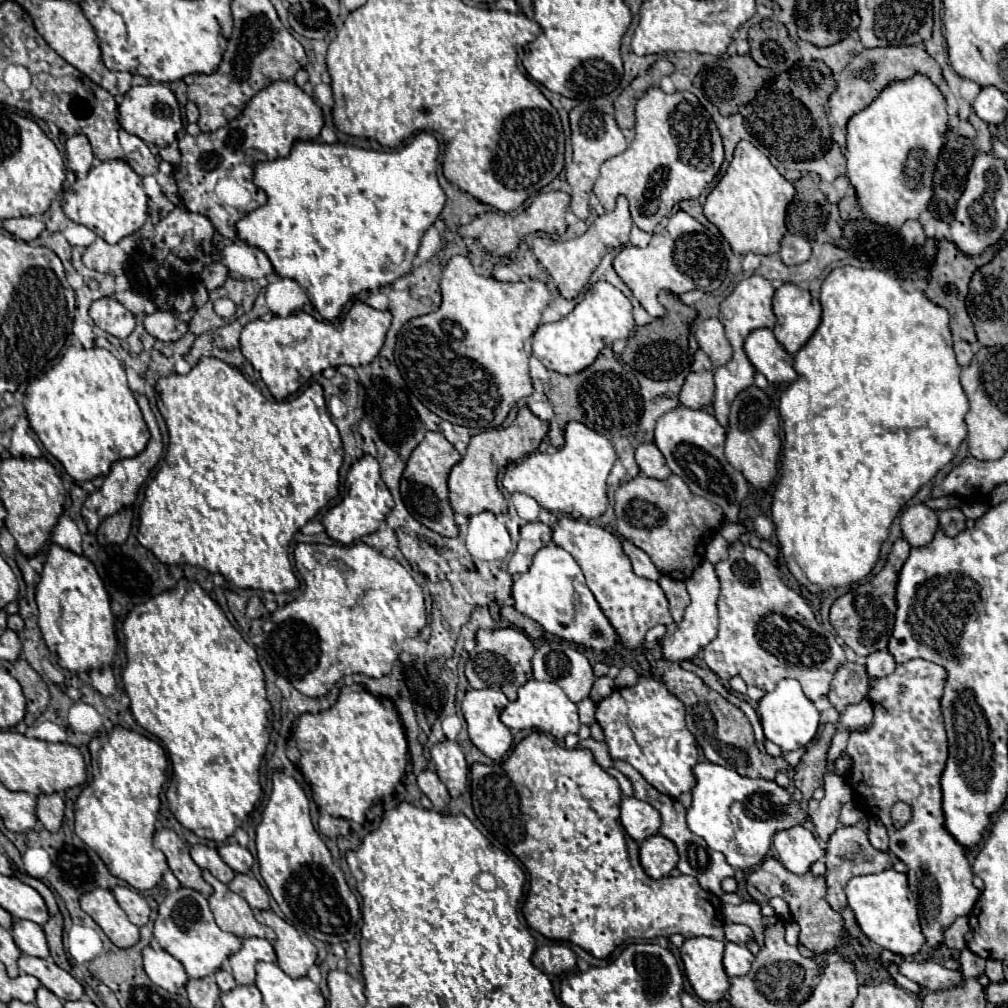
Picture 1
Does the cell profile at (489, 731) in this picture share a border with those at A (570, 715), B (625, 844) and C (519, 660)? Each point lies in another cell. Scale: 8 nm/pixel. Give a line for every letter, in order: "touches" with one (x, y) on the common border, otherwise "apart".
A: touches (503, 722)
B: touches (505, 757)
C: touches (492, 687)

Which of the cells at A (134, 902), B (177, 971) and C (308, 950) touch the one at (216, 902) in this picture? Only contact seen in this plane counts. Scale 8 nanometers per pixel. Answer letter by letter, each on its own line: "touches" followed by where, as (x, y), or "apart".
A: apart
B: apart
C: touches (266, 925)

